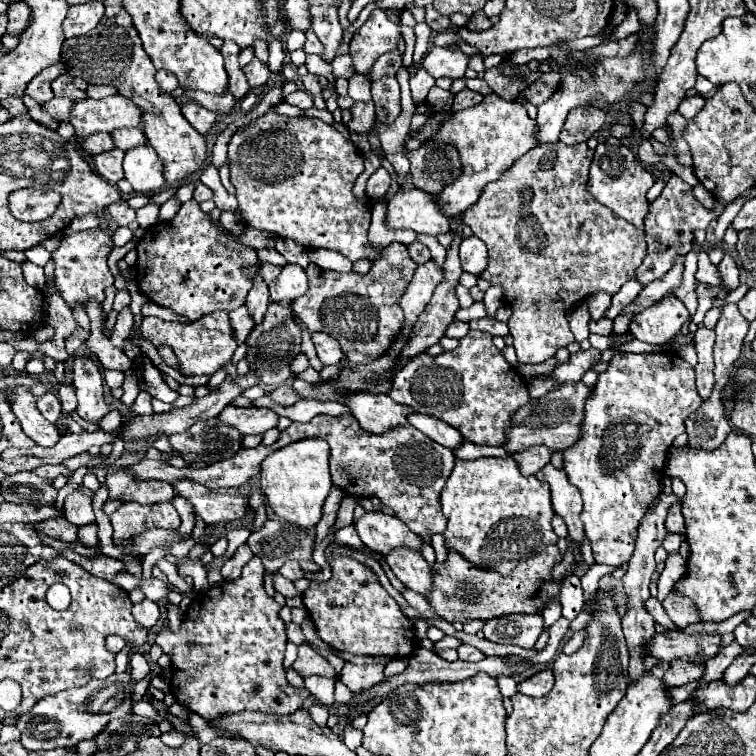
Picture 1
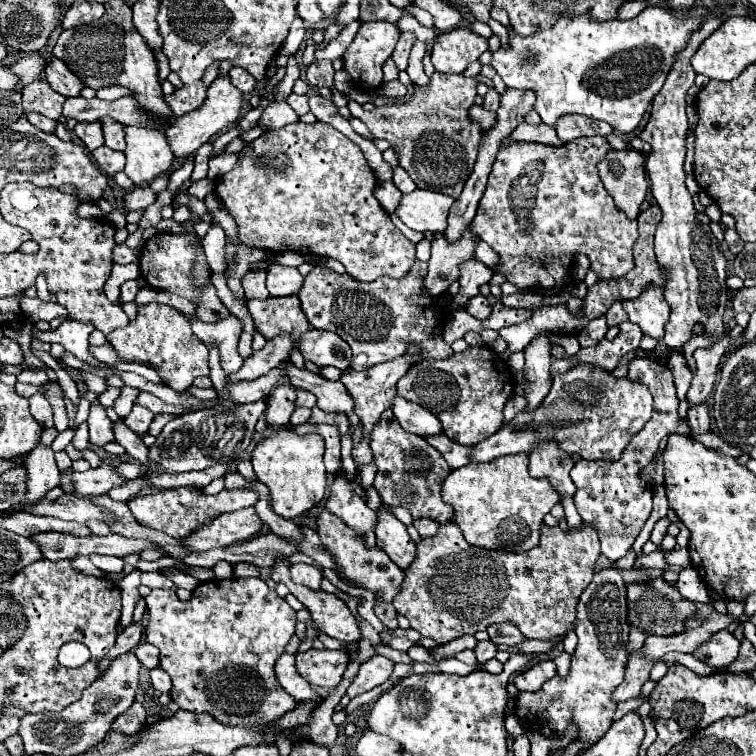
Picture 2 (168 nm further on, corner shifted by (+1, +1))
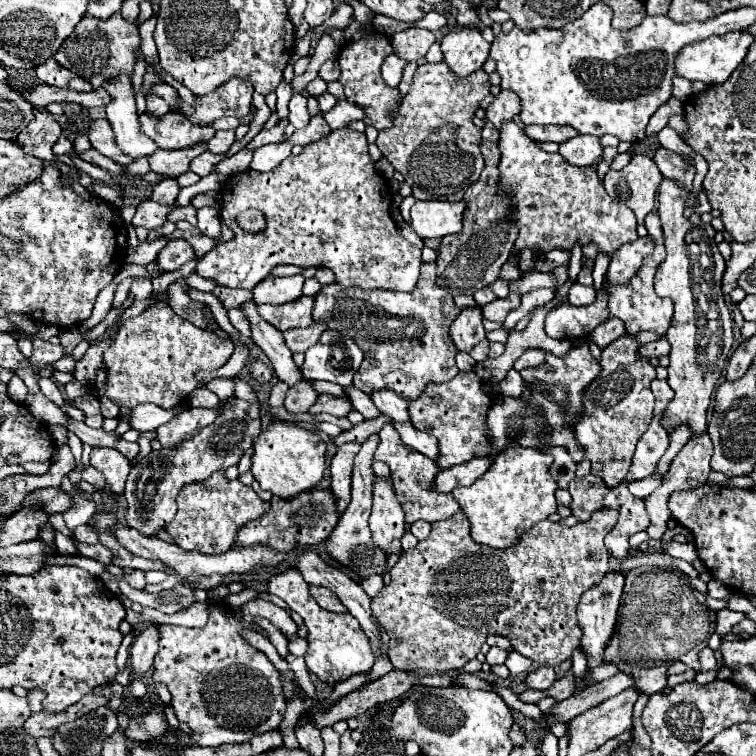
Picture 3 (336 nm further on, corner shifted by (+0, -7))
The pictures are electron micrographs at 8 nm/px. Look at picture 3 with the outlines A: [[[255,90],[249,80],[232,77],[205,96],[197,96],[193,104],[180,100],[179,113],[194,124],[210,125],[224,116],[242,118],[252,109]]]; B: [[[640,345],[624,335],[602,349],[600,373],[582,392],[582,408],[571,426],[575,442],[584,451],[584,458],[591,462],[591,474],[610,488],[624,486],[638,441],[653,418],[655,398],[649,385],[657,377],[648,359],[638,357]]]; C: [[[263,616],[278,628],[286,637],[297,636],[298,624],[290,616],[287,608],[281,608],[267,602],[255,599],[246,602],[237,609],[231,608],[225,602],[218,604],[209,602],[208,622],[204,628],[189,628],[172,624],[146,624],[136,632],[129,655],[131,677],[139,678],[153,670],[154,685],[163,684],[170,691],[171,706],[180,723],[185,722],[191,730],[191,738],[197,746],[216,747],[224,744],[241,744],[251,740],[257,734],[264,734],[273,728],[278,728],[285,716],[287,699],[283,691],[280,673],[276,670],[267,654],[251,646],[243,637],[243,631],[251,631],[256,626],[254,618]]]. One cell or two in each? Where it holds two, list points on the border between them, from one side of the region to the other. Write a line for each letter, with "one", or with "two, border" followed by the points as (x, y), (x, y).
A: one
B: one
C: two, border (155, 624), (157, 651), (152, 660), (152, 669)

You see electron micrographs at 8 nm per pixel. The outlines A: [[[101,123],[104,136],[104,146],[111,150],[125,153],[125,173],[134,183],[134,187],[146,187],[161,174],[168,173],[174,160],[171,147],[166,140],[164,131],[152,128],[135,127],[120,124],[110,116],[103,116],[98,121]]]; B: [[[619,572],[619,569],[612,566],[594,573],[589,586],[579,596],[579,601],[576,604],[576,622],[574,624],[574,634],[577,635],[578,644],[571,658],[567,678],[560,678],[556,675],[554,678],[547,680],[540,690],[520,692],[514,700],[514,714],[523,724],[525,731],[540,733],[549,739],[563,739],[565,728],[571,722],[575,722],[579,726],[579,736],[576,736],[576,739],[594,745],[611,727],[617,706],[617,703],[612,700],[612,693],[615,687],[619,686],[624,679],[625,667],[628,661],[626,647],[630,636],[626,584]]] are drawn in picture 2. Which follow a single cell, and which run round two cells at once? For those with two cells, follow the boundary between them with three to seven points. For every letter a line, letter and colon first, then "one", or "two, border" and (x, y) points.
A: two, border (124, 125), (124, 138), (124, 151)
B: one

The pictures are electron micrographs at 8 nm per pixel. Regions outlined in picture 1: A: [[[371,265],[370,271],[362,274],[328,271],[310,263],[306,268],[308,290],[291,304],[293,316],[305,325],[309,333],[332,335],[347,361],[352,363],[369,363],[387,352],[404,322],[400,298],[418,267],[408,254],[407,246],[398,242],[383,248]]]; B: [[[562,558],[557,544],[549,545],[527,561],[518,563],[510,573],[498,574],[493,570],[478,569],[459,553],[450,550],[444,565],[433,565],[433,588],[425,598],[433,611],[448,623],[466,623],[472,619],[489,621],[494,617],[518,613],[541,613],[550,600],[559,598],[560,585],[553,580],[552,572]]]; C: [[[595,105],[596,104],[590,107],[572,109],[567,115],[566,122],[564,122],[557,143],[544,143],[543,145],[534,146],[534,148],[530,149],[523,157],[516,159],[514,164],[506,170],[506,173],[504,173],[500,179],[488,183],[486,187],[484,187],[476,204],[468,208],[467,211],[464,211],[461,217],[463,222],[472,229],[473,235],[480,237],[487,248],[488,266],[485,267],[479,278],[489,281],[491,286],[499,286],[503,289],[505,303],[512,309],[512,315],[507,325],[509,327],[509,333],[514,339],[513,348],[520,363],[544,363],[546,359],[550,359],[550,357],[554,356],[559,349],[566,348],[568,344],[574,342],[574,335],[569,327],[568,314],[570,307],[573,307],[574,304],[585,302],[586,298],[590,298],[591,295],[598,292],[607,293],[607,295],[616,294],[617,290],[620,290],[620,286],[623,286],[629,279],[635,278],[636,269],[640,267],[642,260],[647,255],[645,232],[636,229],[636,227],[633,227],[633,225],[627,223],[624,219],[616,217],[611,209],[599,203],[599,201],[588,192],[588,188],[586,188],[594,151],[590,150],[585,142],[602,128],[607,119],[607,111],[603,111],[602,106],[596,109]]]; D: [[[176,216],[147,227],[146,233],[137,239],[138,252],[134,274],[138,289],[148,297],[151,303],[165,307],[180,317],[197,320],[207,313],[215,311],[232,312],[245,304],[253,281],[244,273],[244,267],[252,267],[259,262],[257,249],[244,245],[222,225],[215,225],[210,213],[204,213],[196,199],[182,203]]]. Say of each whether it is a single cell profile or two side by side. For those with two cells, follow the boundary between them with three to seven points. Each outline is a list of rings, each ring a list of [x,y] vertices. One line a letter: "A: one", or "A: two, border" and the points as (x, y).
A: one
B: one
C: two, border (558, 140), (562, 140), (566, 144), (584, 142)
D: one

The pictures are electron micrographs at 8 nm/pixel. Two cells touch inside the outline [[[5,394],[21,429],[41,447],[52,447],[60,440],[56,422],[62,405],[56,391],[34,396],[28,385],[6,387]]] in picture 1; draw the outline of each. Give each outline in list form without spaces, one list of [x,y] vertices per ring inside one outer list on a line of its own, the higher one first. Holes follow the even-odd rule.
[[[28,385],[6,387],[5,394],[21,429],[41,447],[52,447],[60,440],[56,424],[50,423],[37,407],[37,396]]]
[[[56,391],[46,392],[37,396],[37,407],[40,413],[42,413],[42,416],[50,421],[50,423],[55,424],[61,417],[62,405],[60,403]]]

